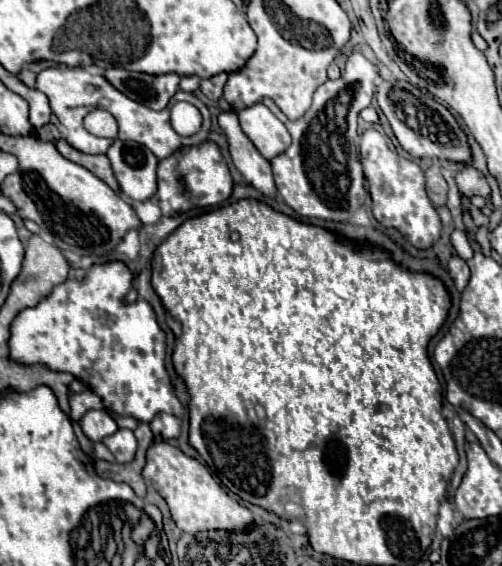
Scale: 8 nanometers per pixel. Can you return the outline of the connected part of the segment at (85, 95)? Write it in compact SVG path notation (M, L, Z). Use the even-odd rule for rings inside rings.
M53 66L53 68L47 68L43 72L39 72L37 76L37 88L49 98L51 102L51 108L53 112L57 114L59 122L61 122L61 128L63 128L63 136L65 140L79 152L85 152L85 154L105 154L107 148L113 144L113 140L109 138L97 138L93 134L89 134L85 128L83 128L83 118L87 112L91 112L93 108L103 108L107 112L111 112L119 124L119 140L135 140L139 144L145 144L157 158L167 158L171 156L175 150L181 150L181 148L187 148L187 146L197 146L201 142L207 140L207 134L209 134L209 128L211 128L211 116L209 116L209 110L207 106L195 98L193 94L185 92L185 90L179 90L169 106L165 110L151 110L147 106L141 106L139 102L127 98L123 92L115 90L115 86L111 86L111 82L107 82L107 78L103 78L102 75L95 75L92 66L83 68L67 68L67 66ZM179 100L185 100L185 102L191 102L193 106L199 108L199 112L203 114L203 126L197 134L189 136L189 138L181 138L173 128L171 128L171 122L169 122L169 110L175 102Z

